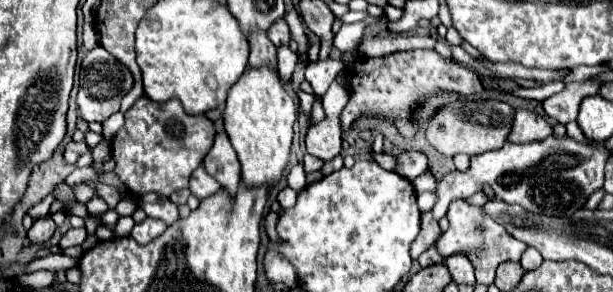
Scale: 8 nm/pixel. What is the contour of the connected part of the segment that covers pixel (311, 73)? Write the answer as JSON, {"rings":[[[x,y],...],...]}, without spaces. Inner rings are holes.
{"rings":[[[331,58],[327,60],[317,60],[317,62],[307,62],[305,68],[305,78],[309,80],[309,84],[313,86],[313,92],[317,96],[323,96],[327,92],[327,88],[331,86],[331,82],[335,80],[335,76],[343,70],[343,62],[335,62]]]}

